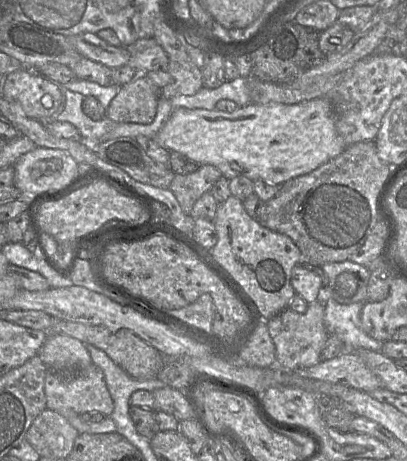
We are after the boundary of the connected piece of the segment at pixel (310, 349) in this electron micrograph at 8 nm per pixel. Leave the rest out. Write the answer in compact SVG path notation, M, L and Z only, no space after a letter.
M319 301L308 303L305 313L287 308L266 320L270 336L275 345L276 366L284 370L311 367L320 362L320 353L328 339L324 321L325 306Z

